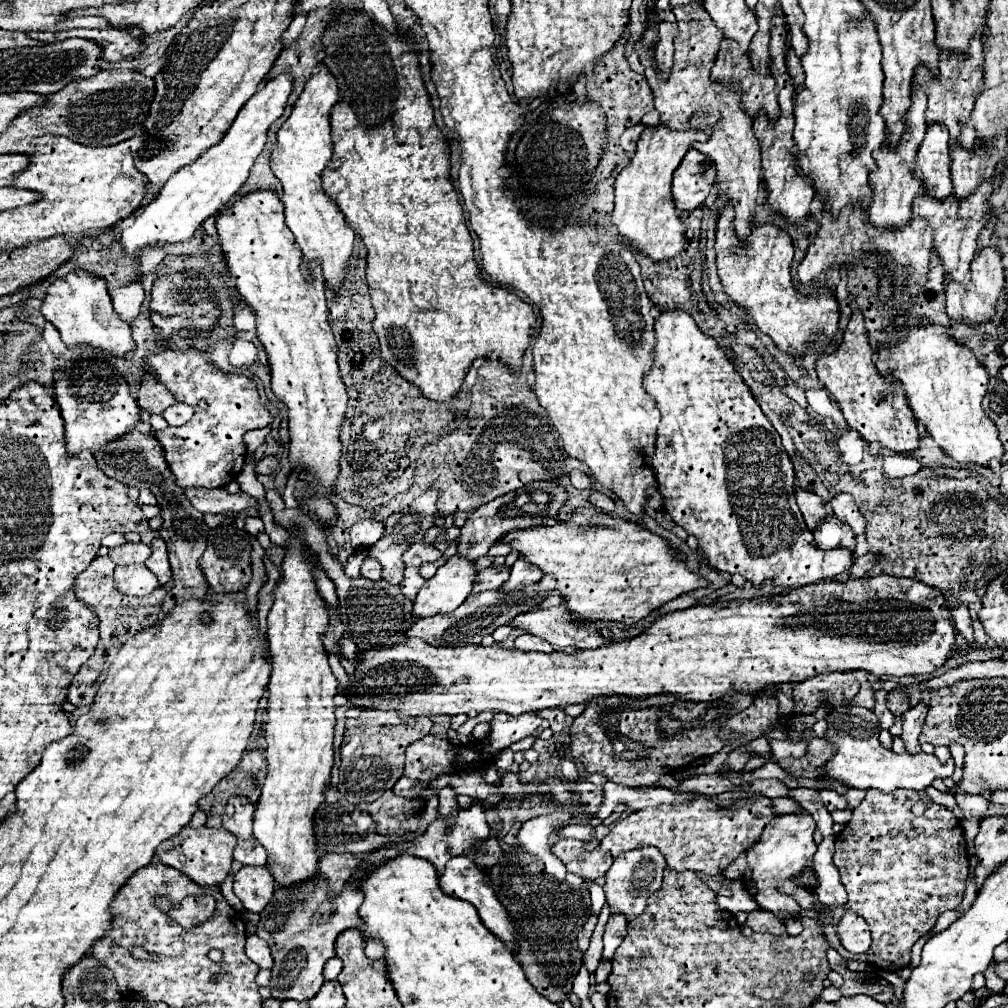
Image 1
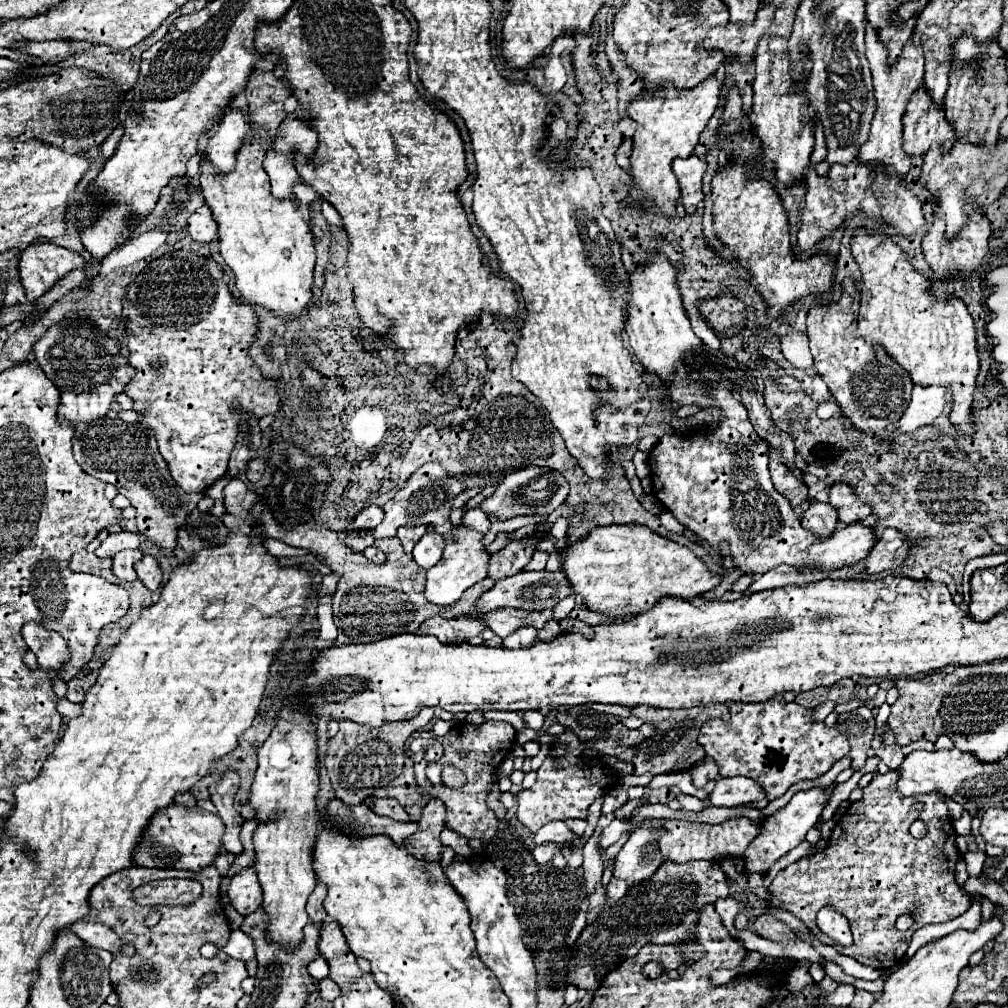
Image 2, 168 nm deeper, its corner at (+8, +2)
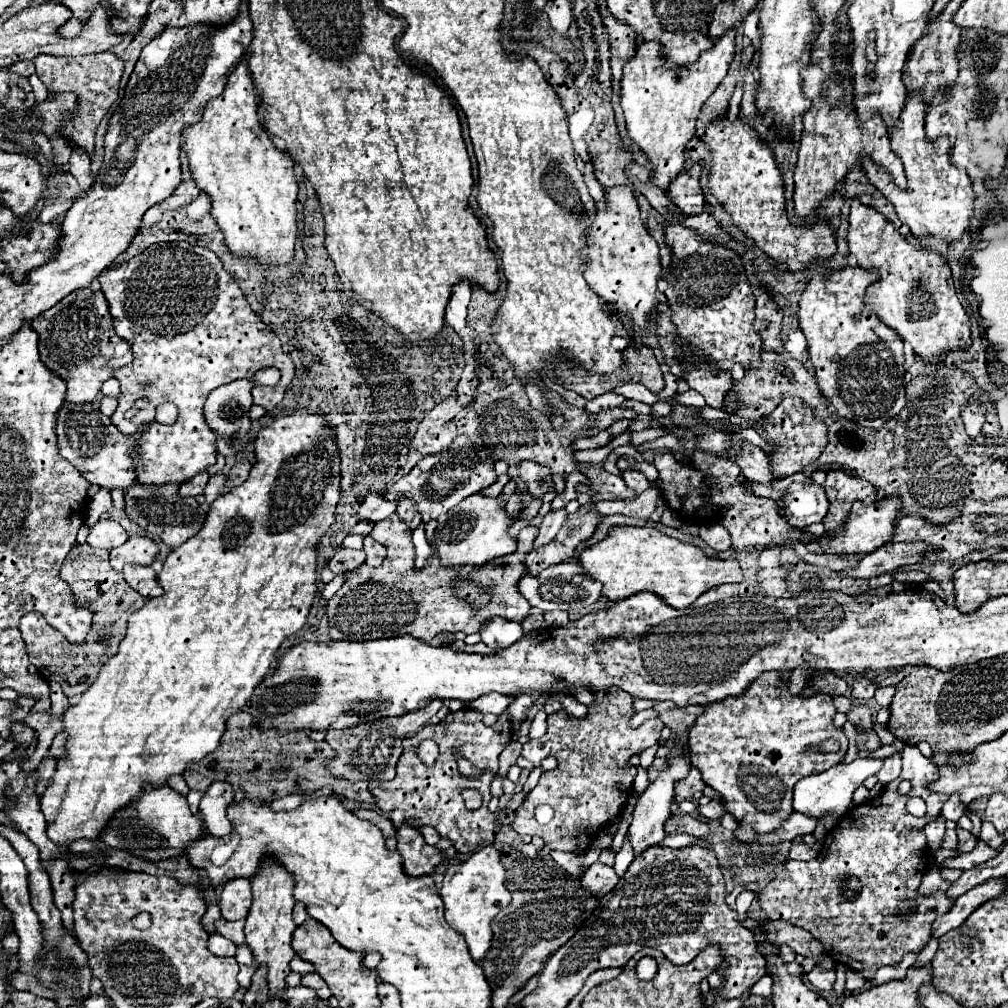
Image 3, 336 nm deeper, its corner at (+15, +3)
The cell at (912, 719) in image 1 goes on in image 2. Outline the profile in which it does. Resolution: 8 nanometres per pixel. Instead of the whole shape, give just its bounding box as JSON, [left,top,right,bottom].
[872,742,904,770]

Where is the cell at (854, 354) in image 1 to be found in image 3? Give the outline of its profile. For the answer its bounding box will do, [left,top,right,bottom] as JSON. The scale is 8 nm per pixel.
[797,267,905,429]

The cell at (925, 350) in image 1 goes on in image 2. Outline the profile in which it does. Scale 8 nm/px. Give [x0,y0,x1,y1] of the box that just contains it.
[852,228,978,434]

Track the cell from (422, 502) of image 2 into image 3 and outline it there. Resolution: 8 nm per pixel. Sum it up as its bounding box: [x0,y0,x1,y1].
[385,453,497,523]

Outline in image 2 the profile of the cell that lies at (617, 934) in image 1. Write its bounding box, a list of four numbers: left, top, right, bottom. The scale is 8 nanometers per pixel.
[606,878,628,906]

